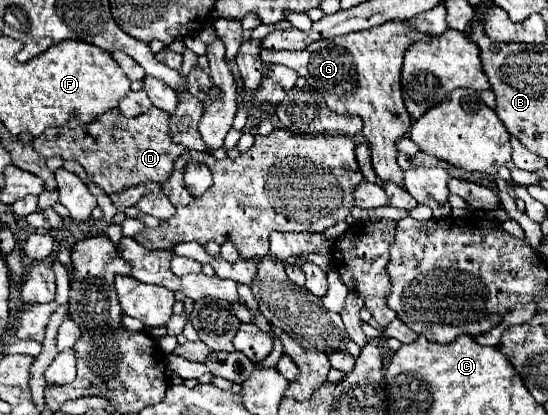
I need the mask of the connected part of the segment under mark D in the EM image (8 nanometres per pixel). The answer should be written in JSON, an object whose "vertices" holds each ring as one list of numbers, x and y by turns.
{"vertices":[[150,107,148,113,140,117,126,119,120,113,108,111,100,115,92,125,82,127,48,127,40,137,32,141,34,149,42,157,62,157,76,159,88,173,88,179,102,187,108,195,118,193,128,187,136,187,148,181,166,181,174,171,176,159,186,151,184,145,178,145,170,137,170,113]]}

